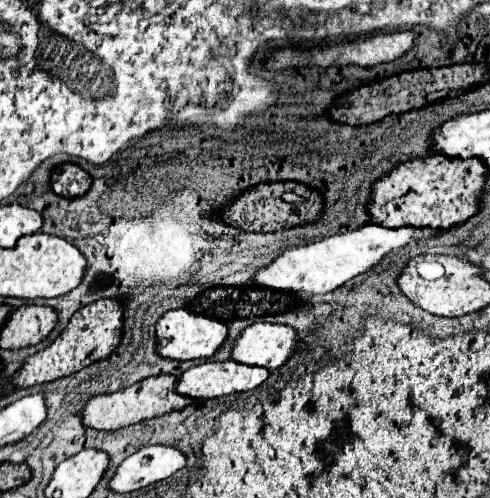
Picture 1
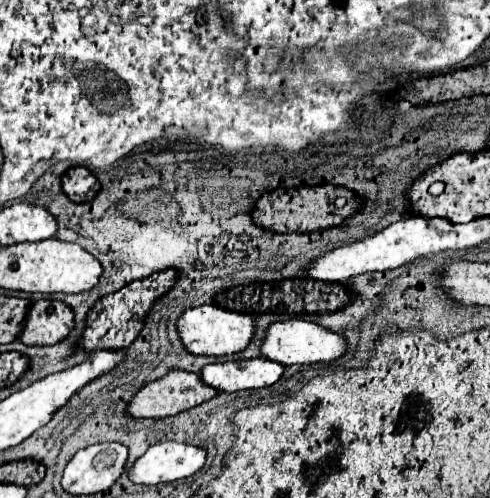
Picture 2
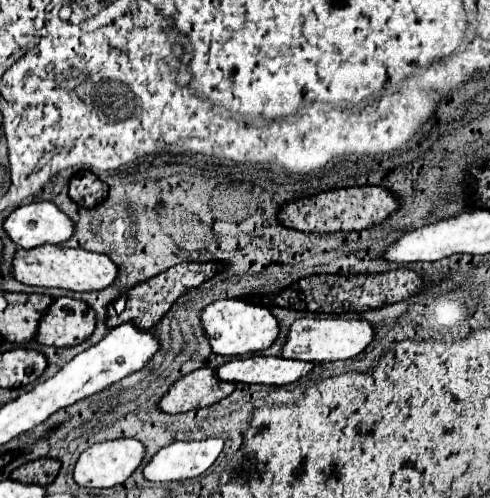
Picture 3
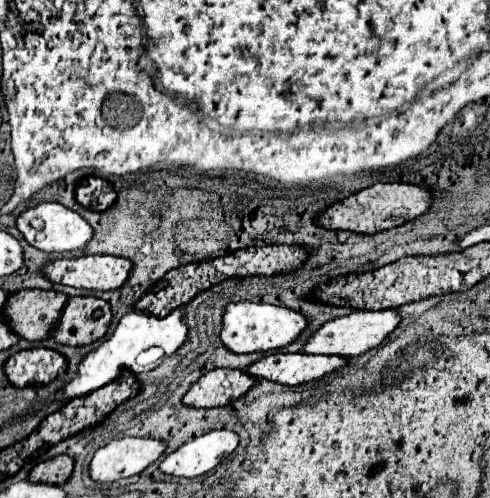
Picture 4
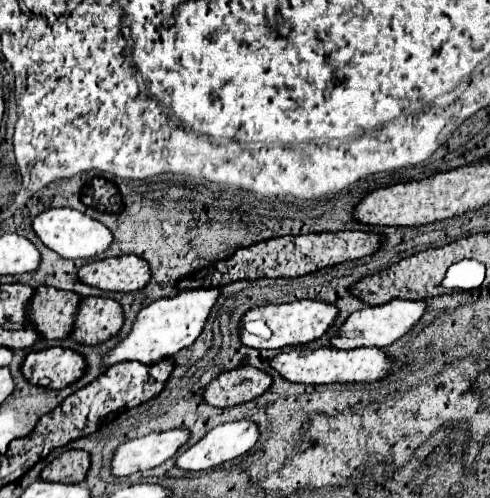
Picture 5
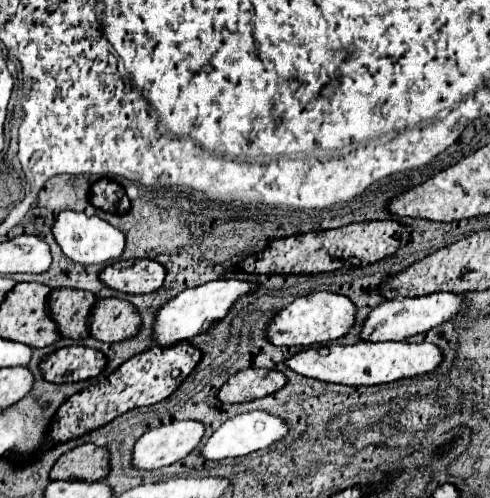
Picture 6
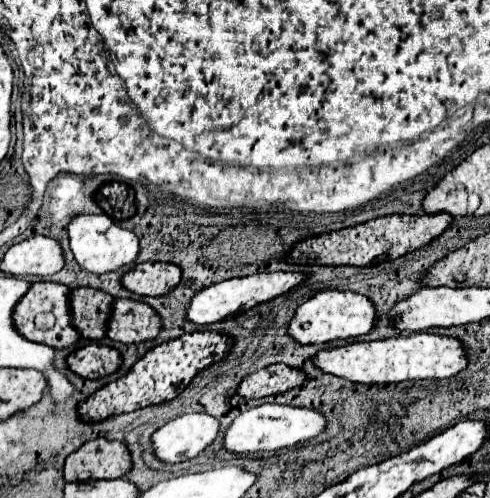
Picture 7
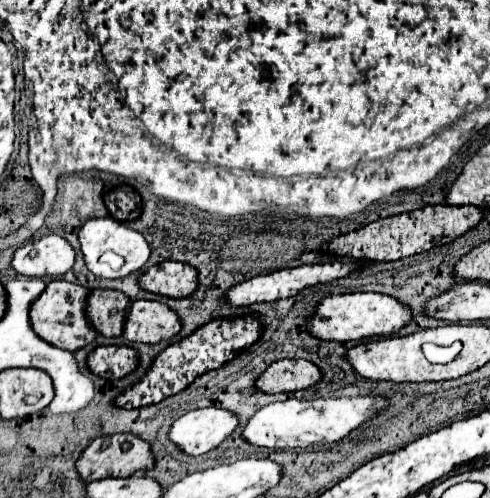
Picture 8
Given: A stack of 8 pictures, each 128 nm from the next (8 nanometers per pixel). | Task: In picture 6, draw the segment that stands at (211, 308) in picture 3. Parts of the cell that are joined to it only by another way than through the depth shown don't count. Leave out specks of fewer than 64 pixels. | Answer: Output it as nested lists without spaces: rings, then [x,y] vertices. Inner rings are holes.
[[[312,292],[296,298],[292,304],[278,310],[274,318],[268,322],[266,338],[274,346],[326,344],[330,340],[344,336],[350,330],[350,326],[354,324],[354,312],[356,308],[352,308],[352,300],[348,300],[346,296],[334,292]]]

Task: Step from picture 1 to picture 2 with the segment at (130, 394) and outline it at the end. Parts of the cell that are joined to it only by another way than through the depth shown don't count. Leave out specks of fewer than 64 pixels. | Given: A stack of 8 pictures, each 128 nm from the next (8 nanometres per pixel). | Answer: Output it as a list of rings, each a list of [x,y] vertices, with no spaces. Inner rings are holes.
[[[172,370],[166,376],[148,382],[146,386],[142,386],[126,404],[124,414],[132,416],[132,418],[164,418],[164,416],[174,416],[180,414],[184,410],[190,410],[206,400],[210,400],[214,394],[218,394],[214,388],[208,388],[206,384],[200,384],[200,376],[192,374],[192,372],[184,372],[184,370]]]

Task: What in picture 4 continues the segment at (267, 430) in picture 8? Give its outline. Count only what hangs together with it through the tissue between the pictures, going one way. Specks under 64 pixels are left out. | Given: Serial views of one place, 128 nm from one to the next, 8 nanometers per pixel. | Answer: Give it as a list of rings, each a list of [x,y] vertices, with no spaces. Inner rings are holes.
[[[214,430],[198,436],[168,454],[158,468],[170,476],[196,478],[216,468],[238,446],[238,436],[230,430]]]

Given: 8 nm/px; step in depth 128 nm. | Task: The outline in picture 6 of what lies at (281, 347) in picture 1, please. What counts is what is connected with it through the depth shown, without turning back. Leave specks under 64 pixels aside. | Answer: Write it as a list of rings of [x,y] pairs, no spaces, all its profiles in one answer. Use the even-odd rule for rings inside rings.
[[[434,292],[420,298],[394,298],[378,304],[368,318],[362,322],[360,340],[362,342],[388,342],[388,340],[404,340],[420,332],[428,332],[430,328],[454,318],[462,308],[462,296],[450,292]]]

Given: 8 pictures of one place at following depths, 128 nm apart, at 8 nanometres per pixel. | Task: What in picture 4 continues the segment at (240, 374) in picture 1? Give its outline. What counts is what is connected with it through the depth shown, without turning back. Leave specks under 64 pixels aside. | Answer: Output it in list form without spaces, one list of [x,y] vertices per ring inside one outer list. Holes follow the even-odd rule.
[[[268,354],[260,358],[258,362],[252,362],[246,372],[254,378],[266,378],[278,384],[304,384],[316,378],[322,378],[340,366],[344,366],[348,360],[342,356],[308,356],[308,354]]]

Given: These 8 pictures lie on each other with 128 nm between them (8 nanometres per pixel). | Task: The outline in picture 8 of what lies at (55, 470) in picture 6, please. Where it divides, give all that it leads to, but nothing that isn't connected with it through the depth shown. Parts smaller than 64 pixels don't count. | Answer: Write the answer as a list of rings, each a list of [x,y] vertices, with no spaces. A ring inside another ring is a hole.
[[[112,434],[100,436],[86,446],[86,450],[76,460],[76,472],[84,482],[102,480],[102,478],[126,478],[136,472],[146,472],[154,466],[154,458],[148,442],[140,440],[134,434]]]

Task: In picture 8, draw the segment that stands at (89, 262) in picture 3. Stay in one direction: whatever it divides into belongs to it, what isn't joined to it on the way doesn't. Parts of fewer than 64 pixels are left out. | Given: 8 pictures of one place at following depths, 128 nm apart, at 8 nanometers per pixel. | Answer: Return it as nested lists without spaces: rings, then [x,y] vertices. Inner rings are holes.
[[[162,262],[144,270],[138,284],[146,292],[184,298],[196,290],[196,270],[182,262]]]

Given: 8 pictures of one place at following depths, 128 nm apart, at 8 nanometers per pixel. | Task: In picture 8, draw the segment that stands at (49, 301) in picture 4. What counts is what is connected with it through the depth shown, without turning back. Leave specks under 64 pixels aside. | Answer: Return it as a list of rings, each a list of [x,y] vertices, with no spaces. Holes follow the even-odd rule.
[[[90,290],[86,300],[86,316],[102,336],[120,336],[124,328],[130,298],[118,290]]]

